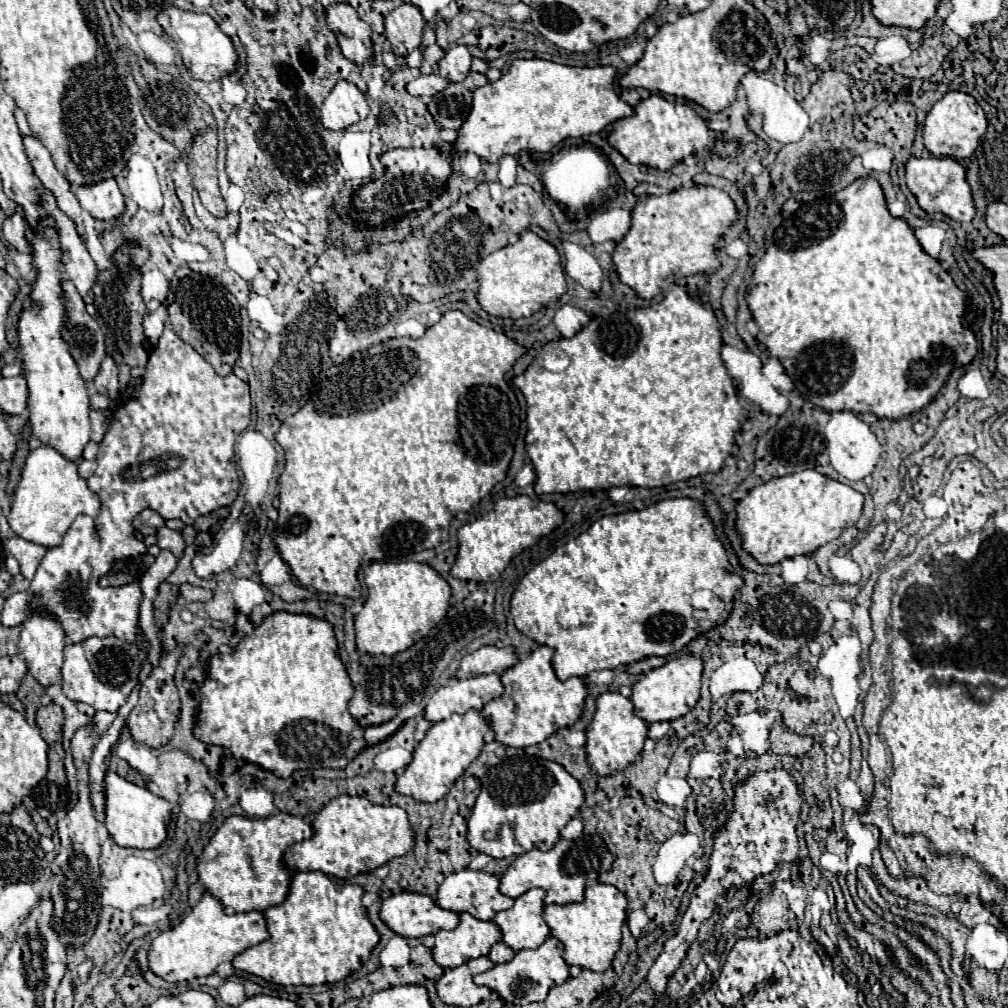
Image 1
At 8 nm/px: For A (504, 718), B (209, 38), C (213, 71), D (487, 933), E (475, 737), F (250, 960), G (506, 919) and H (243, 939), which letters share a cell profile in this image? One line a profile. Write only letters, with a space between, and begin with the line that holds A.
A
B C
D
E
F
G
H

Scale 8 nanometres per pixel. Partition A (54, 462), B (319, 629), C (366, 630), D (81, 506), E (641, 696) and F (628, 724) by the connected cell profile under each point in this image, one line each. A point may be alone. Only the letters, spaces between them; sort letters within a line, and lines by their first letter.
A D
B
C
E
F

